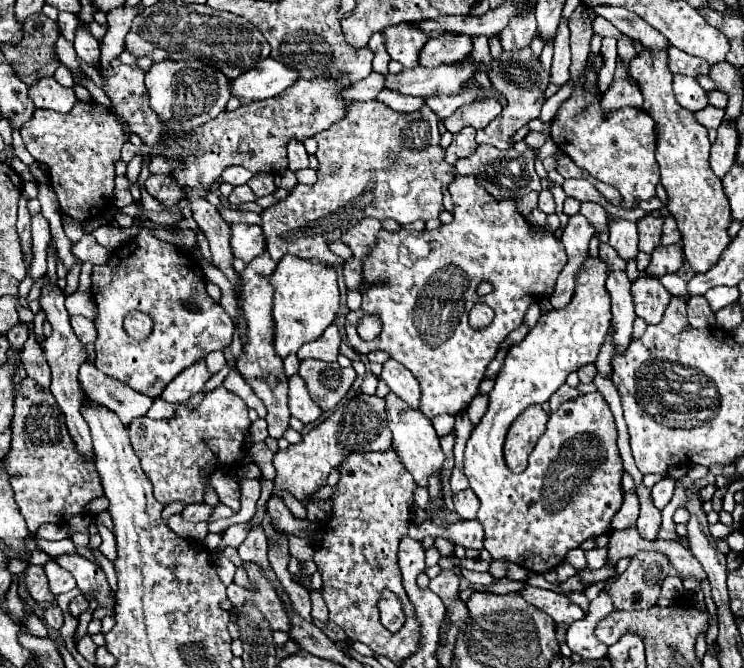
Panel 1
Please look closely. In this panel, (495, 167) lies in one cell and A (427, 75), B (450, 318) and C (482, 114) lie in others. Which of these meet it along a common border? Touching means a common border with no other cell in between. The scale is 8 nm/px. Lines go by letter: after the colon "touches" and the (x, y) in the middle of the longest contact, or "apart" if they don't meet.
A: apart
B: touches (484, 188)
C: apart

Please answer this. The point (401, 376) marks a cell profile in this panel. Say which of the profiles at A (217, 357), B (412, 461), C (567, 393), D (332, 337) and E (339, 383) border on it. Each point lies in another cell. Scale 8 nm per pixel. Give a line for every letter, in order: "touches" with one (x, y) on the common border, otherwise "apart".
A: apart
B: touches (404, 400)
C: apart
D: apart
E: apart

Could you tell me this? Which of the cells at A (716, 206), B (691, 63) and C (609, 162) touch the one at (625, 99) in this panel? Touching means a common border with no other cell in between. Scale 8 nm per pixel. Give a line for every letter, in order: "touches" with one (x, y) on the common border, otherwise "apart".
A: touches (641, 95)
B: apart
C: touches (619, 108)

